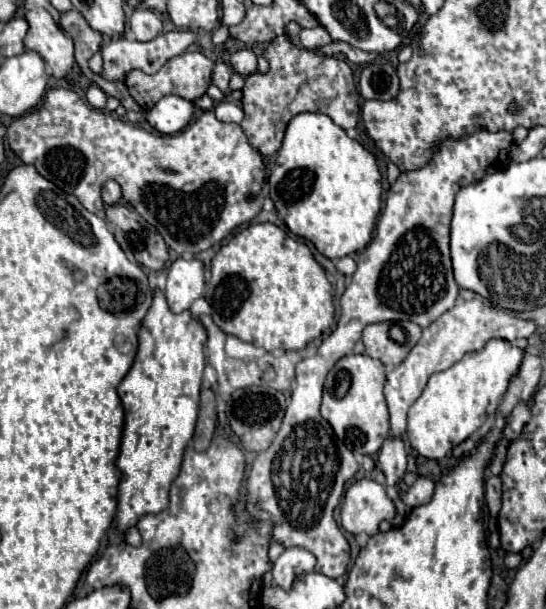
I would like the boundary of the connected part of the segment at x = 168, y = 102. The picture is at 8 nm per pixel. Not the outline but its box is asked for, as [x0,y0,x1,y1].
[145,96,193,134]

